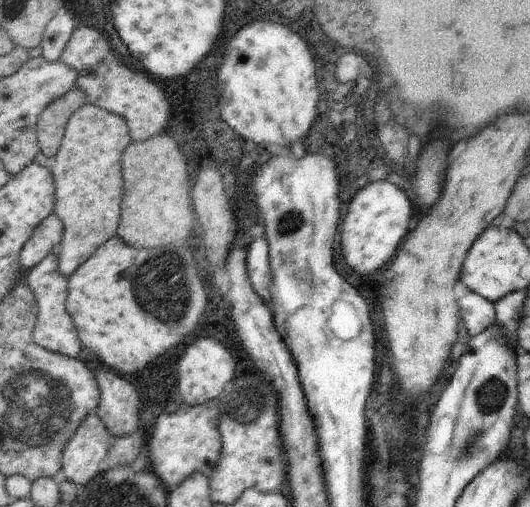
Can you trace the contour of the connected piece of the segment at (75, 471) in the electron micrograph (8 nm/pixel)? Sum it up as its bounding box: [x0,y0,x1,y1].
[55,413,113,487]

